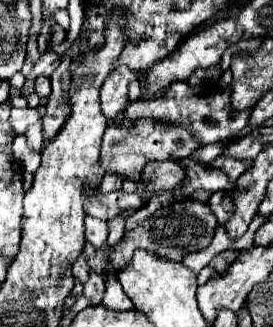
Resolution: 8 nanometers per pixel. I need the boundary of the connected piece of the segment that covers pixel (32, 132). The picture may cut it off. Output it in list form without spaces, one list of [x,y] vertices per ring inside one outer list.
[[[41,104],[41,106],[39,106],[39,120],[25,130],[27,144],[29,144],[33,150],[41,148],[41,144],[43,144],[43,116],[45,116],[45,106]]]

